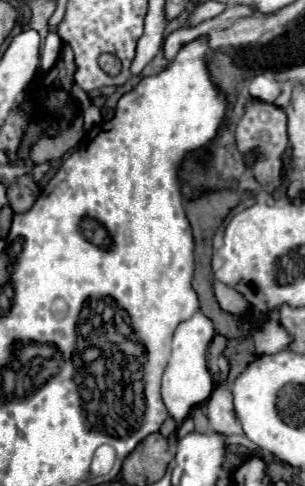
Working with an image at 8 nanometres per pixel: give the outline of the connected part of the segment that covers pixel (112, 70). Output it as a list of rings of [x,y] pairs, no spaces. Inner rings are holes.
[[[101,54],[99,64],[101,64],[101,68],[103,68],[107,74],[111,74],[111,76],[117,76],[117,74],[121,72],[121,62],[119,62],[119,58],[115,58],[113,54]]]

